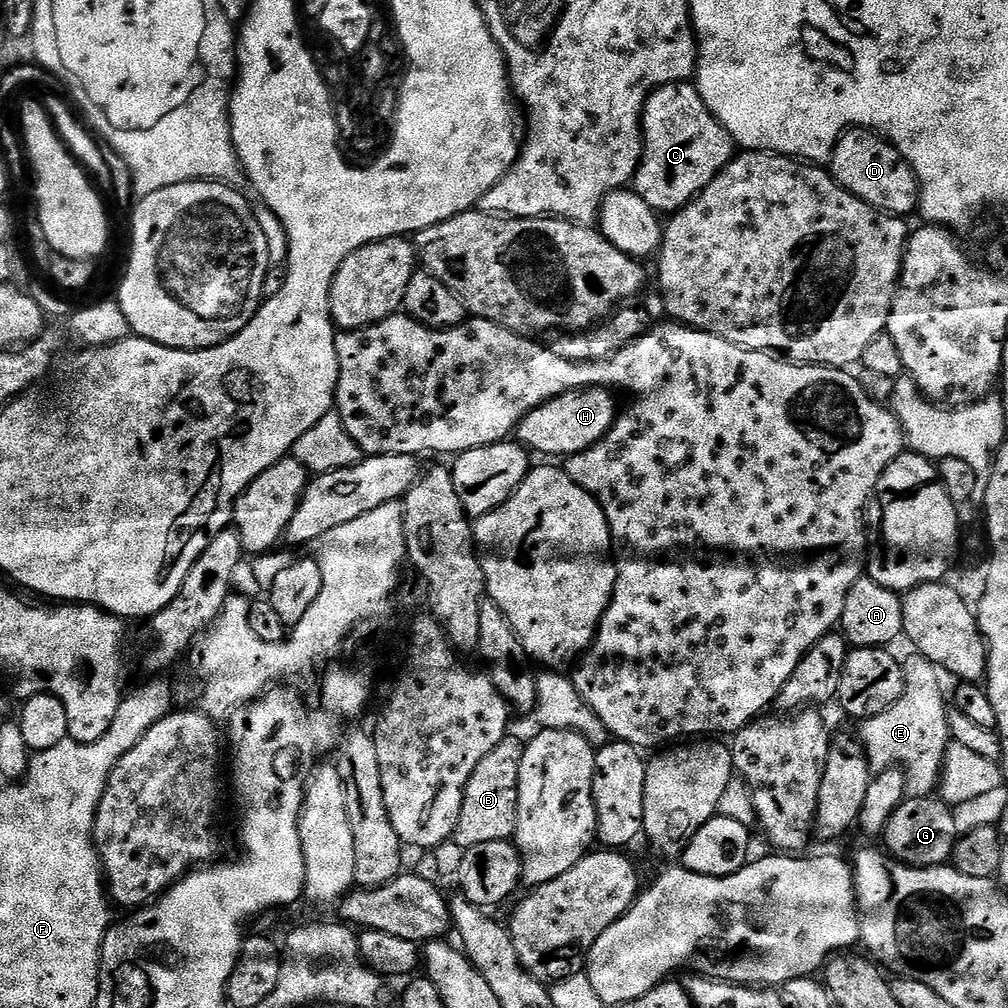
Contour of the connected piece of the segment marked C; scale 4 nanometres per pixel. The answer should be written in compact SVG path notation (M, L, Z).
M692 82L655 88L644 103L642 127L644 153L636 167L634 190L640 195L642 202L646 202L646 206L650 206L658 214L681 212L699 192L706 190L706 186L714 182L714 178L730 163L734 155L732 135L717 122L714 114L710 114L706 102L702 102L695 83Z

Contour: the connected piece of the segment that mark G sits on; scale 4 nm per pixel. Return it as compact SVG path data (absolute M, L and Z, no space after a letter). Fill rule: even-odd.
M908 798L894 810L884 831L882 844L901 864L935 868L951 857L957 839L949 805L939 798Z

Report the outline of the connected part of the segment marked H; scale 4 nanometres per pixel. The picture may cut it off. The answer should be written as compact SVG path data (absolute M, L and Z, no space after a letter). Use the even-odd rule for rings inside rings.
M599 386L590 388L575 388L573 392L564 392L555 396L542 406L530 410L520 420L518 429L519 443L528 449L529 453L541 452L544 456L560 456L567 458L593 448L616 422L618 407L611 391Z

